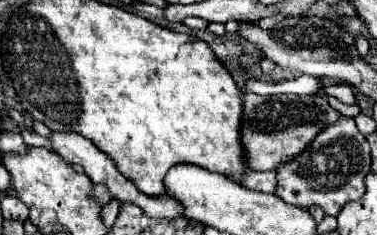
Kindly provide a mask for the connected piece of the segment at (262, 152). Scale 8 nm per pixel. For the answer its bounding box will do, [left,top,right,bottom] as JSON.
[242,92,342,170]

